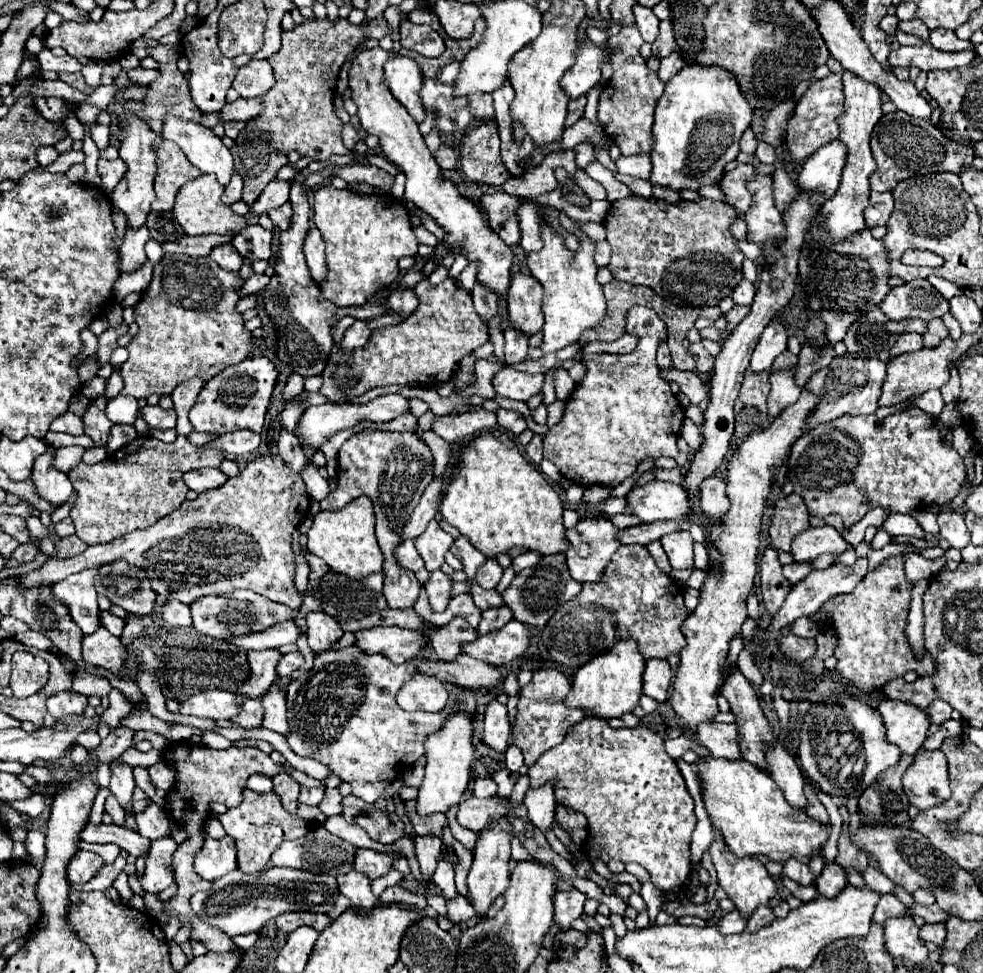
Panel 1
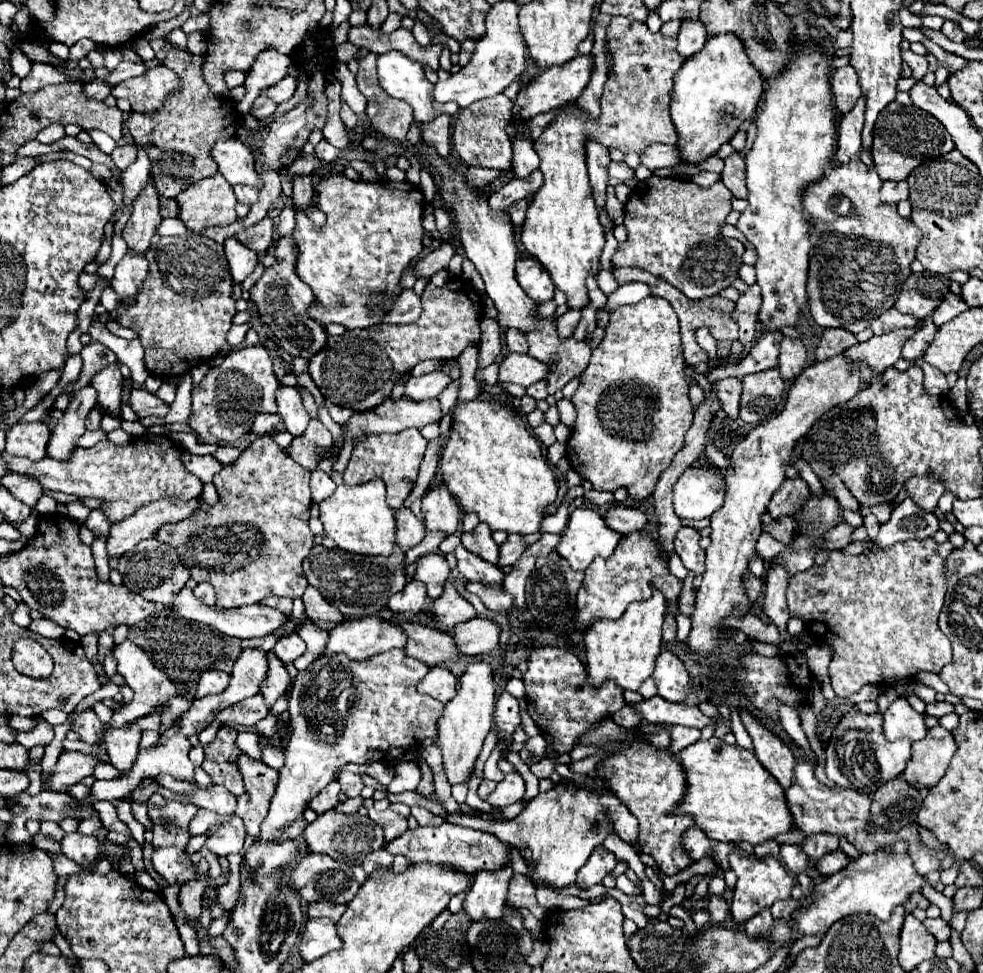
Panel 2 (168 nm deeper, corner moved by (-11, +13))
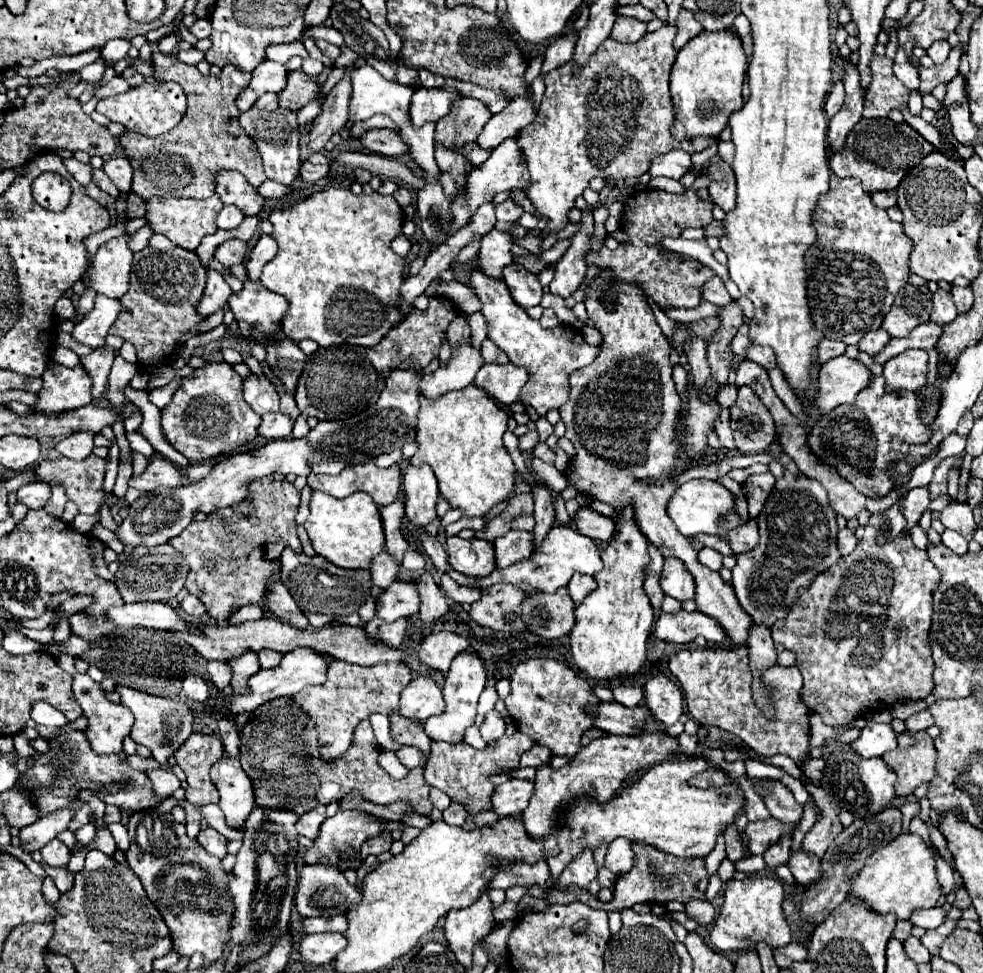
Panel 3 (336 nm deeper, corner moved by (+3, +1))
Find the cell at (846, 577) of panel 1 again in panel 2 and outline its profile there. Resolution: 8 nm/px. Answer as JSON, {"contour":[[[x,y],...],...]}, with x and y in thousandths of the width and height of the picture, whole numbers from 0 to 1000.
{"contour":[[[928,512],[918,514],[909,524],[897,545],[893,549],[893,561],[905,563],[911,557],[920,555],[940,555],[946,553],[954,545],[954,532],[950,526],[938,524]]]}

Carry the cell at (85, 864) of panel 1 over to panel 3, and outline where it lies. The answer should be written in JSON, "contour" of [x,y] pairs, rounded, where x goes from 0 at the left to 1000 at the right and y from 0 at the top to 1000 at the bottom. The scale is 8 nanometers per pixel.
{"contour":[[[55,861],[53,865],[49,865],[43,874],[43,882],[49,890],[55,890],[55,892],[63,892],[69,888],[71,884],[71,874],[65,865],[61,865],[59,861]]]}

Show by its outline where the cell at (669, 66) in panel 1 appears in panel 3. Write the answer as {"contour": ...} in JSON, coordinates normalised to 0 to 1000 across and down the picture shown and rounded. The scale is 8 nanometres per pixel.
{"contour":[[[692,10],[690,18],[688,18],[688,29],[690,29],[690,35],[688,35],[688,41],[686,41],[688,51],[696,49],[704,39],[708,39],[716,31],[712,27],[712,23],[708,23],[704,18],[704,12],[700,12],[700,10]]]}

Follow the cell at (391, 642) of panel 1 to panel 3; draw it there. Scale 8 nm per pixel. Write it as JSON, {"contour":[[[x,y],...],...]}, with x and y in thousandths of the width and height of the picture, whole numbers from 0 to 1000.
{"contour":[[[317,666],[297,668],[297,670],[289,672],[285,684],[260,691],[252,699],[254,701],[254,711],[248,713],[248,715],[236,715],[234,717],[234,732],[236,734],[254,732],[254,730],[267,726],[273,719],[279,719],[279,717],[285,717],[285,715],[297,715],[297,713],[305,711],[309,705],[313,705],[313,703],[328,703],[332,699],[332,691],[334,691],[334,680],[330,678],[330,674],[326,670],[321,670]]]}

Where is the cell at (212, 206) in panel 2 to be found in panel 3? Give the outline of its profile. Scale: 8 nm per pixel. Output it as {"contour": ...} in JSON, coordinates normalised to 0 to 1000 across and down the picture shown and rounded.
{"contour":[[[218,199],[212,203],[212,208],[203,208],[199,203],[155,203],[149,206],[149,226],[157,238],[167,240],[173,249],[177,249],[183,255],[199,257],[208,243],[218,240],[220,234],[220,222],[224,214],[224,203]]]}

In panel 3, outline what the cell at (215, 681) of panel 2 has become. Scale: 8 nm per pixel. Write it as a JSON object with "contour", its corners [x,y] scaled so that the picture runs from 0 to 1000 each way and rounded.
{"contour":[[[189,695],[185,699],[185,707],[187,707],[187,713],[191,715],[191,719],[197,719],[197,721],[210,721],[212,715],[214,715],[214,709],[212,709],[212,703],[210,699],[201,697],[201,695]]]}

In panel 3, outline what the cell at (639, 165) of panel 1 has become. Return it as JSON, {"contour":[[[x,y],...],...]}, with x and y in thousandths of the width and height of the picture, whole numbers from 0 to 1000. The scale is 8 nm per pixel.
{"contour":[[[684,154],[680,158],[673,158],[661,166],[659,179],[663,183],[675,181],[675,183],[686,183],[692,185],[698,177],[702,175],[702,158],[696,154]]]}

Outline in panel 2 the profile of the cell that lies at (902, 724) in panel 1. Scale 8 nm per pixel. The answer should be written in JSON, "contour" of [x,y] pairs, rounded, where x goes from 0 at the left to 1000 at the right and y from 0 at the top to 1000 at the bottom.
{"contour":[[[914,717],[899,732],[897,750],[899,750],[899,756],[905,763],[909,763],[916,758],[938,761],[942,756],[944,748],[940,746],[940,736],[930,732],[922,717]]]}

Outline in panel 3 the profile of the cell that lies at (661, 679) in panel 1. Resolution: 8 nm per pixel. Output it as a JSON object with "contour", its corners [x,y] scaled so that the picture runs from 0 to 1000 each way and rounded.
{"contour":[[[665,695],[655,705],[657,726],[678,746],[688,744],[696,732],[692,707],[678,695]]]}

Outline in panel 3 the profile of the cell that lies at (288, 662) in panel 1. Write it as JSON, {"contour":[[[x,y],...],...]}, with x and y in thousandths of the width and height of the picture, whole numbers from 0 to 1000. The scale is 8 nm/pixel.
{"contour":[[[264,668],[262,676],[264,676],[267,687],[281,687],[287,678],[287,672],[281,670],[281,668]]]}

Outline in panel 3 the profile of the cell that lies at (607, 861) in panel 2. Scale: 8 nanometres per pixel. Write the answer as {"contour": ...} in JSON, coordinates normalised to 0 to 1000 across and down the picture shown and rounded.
{"contour":[[[594,874],[594,878],[590,878],[590,882],[586,882],[586,886],[582,886],[582,890],[574,894],[574,898],[570,898],[566,915],[576,915],[580,909],[598,913],[598,909],[606,904],[606,900],[608,900],[608,890],[604,886],[604,880],[600,874]]]}

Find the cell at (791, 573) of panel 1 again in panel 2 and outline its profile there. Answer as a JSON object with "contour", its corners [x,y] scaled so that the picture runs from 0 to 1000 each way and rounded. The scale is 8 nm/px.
{"contour":[[[861,536],[852,539],[850,543],[846,543],[840,549],[838,563],[840,565],[857,565],[857,563],[861,563],[867,557],[867,547],[869,547],[869,543],[865,539],[861,539]]]}

